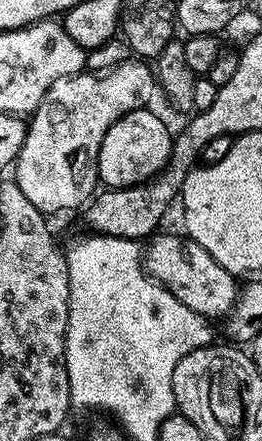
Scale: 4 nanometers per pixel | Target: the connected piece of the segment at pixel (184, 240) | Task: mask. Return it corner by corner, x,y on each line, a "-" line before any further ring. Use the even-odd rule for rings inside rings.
162,233
149,238
148,244
144,249
144,268
154,280
160,282
184,307
192,307
201,317
207,319
225,318
234,306
234,300
237,299
240,292
240,285
235,274
224,271
200,243
178,233
-
159,236
159,237
158,237

